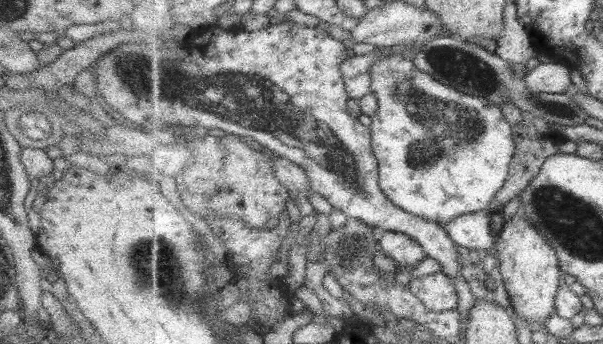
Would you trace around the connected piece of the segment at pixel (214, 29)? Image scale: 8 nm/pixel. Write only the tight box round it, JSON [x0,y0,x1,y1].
[94,20,461,280]

